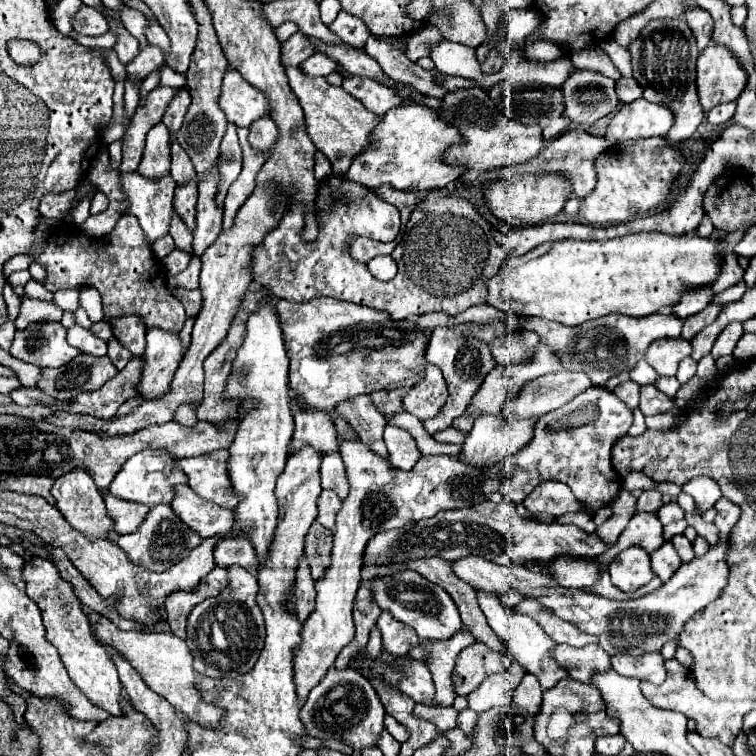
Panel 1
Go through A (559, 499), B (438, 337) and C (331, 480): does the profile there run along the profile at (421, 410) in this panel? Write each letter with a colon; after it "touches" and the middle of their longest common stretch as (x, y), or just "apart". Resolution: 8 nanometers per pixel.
A: apart
B: touches (446, 388)
C: apart

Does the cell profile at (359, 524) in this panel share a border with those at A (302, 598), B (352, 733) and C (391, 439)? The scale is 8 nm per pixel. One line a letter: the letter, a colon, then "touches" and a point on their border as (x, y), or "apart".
A: touches (314, 601)
B: touches (317, 684)
C: touches (399, 468)

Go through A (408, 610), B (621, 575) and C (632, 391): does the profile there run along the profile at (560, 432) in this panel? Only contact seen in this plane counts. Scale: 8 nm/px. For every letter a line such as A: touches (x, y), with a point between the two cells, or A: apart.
A: apart
B: apart
C: touches (622, 400)

